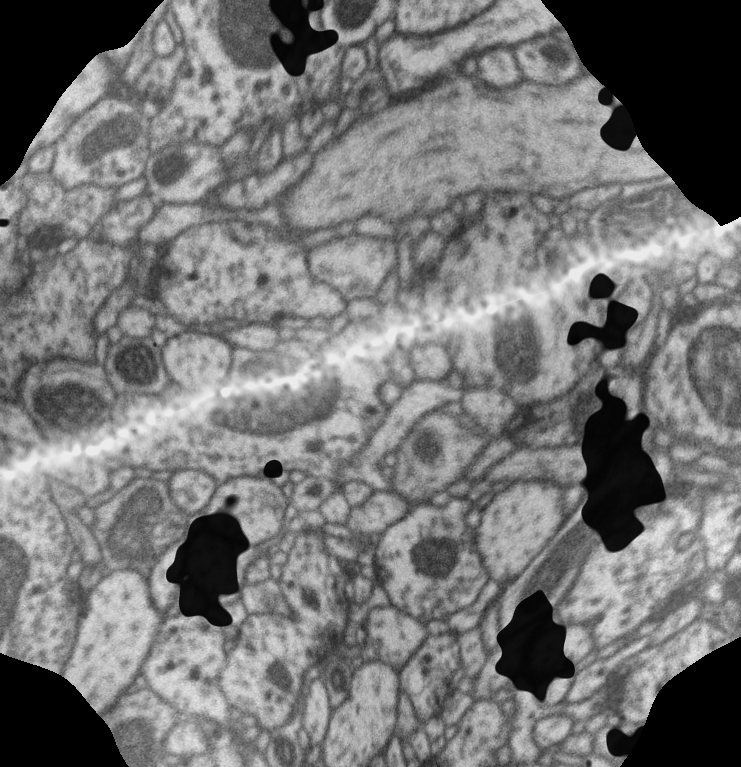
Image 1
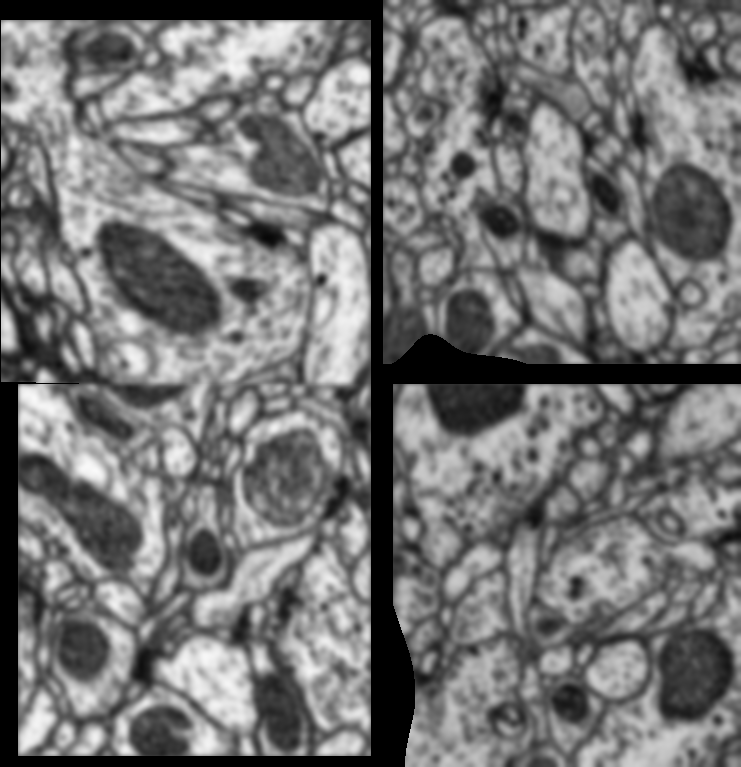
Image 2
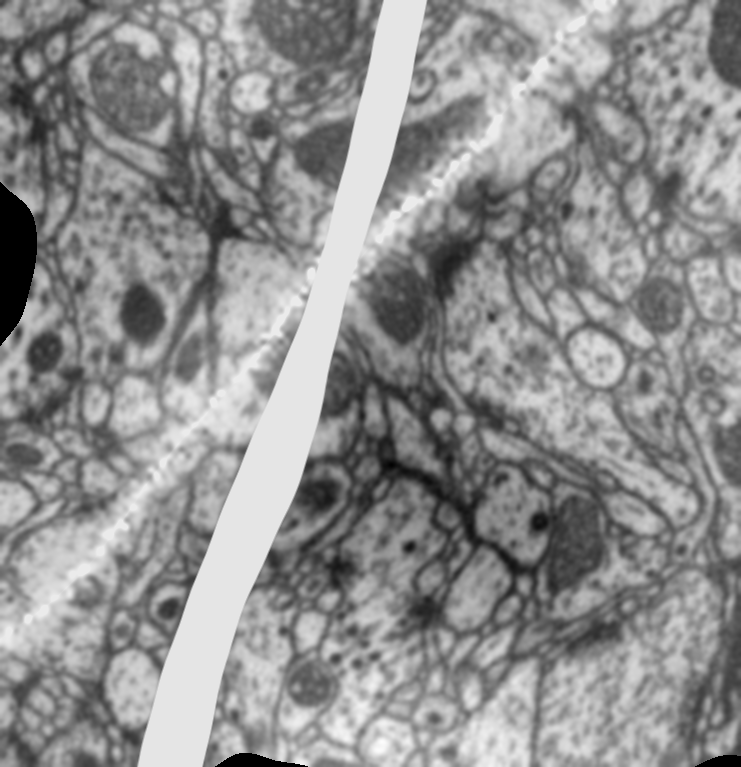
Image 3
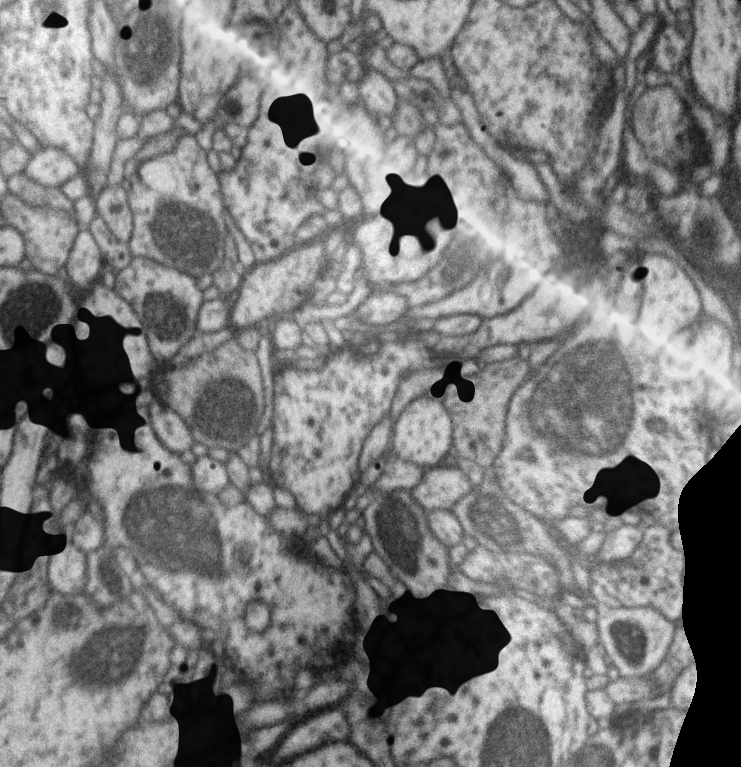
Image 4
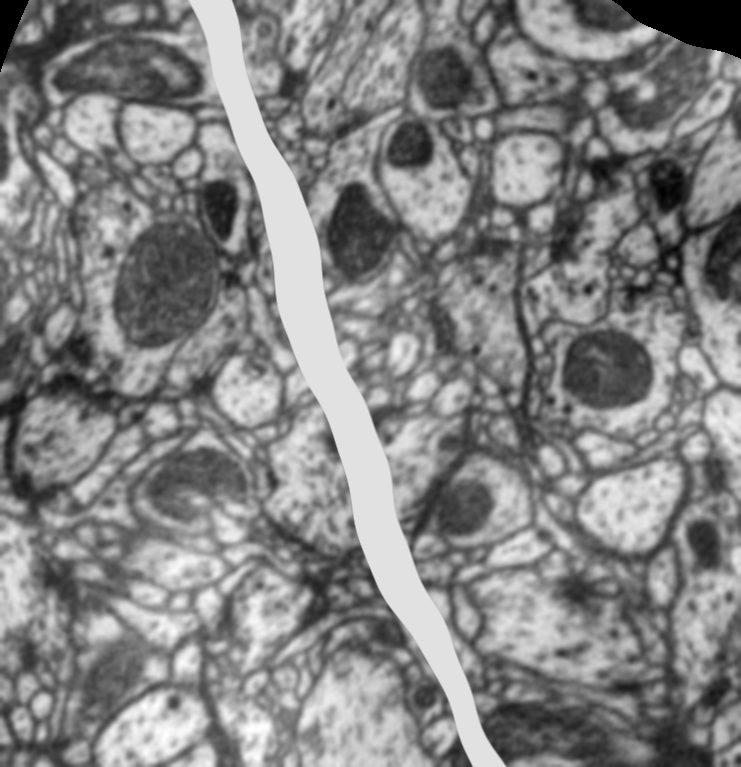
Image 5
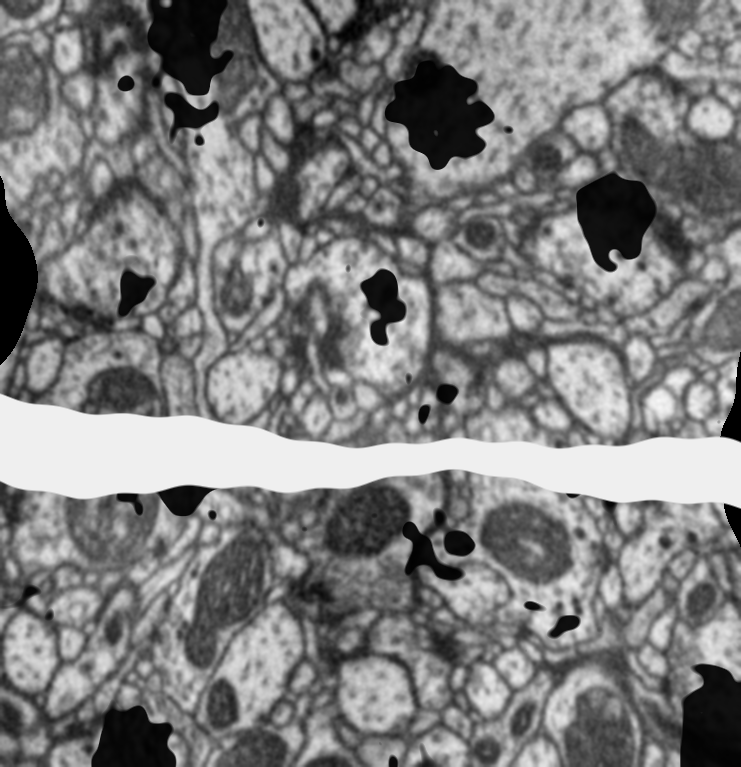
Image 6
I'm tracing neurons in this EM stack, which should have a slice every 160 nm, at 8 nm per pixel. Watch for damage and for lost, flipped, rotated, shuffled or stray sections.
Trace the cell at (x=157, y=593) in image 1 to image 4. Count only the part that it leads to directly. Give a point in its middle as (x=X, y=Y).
(x=378, y=94)

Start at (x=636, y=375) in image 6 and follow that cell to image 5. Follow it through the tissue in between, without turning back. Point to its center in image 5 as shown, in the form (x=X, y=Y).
(x=664, y=577)

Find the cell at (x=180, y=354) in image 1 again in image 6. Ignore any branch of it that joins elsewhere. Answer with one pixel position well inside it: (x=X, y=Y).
(x=238, y=387)

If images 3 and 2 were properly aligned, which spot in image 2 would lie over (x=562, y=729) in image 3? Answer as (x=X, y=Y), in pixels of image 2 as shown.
(x=289, y=327)

